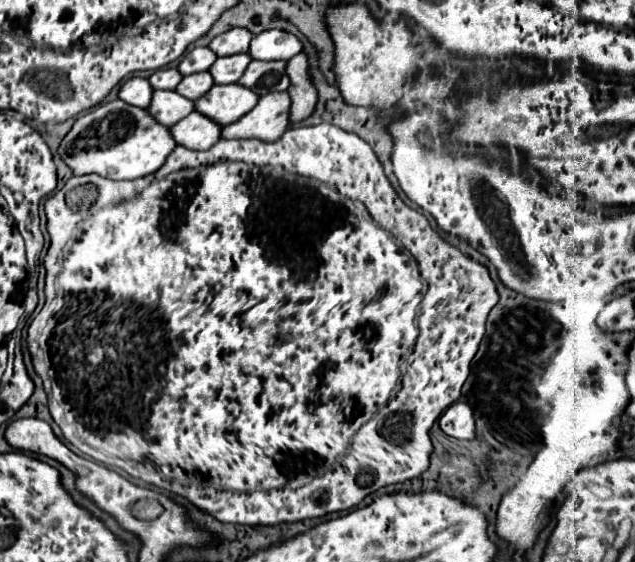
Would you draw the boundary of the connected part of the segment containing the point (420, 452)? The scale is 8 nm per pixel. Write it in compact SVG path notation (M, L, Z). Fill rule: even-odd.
M321 123L317 126L305 126L305 128L289 128L283 138L277 142L261 142L255 138L243 138L243 140L219 140L213 148L209 150L191 150L185 146L177 146L169 160L153 172L153 176L143 176L141 180L109 180L101 178L97 174L83 174L83 176L73 176L65 182L61 190L57 190L45 204L45 214L47 214L47 230L51 236L51 246L45 256L45 270L47 270L47 280L45 280L45 306L43 310L33 318L29 326L29 352L33 356L33 366L37 374L43 380L43 386L47 390L47 400L49 400L49 412L53 420L59 424L63 436L67 442L71 442L77 450L83 454L99 460L101 464L109 466L119 466L127 464L127 472L136 480L135 486L144 487L146 484L155 484L159 488L164 488L164 492L179 494L191 500L195 506L201 510L213 514L221 522L239 522L239 524L281 524L281 522L297 522L305 518L317 518L325 516L331 512L347 510L355 504L359 504L365 496L377 492L379 488L387 484L399 484L405 480L411 480L425 472L429 468L429 456L433 452L431 440L429 440L429 424L433 424L459 396L461 388L469 376L469 364L477 352L477 346L485 334L485 320L491 308L499 302L499 294L495 288L495 282L481 262L469 258L463 254L457 246L453 246L449 240L445 240L435 228L431 228L429 220L409 208L387 176L383 174L383 166L373 152L373 148L361 140L353 132L345 132L331 123ZM209 248L225 248L225 252L209 252Z

